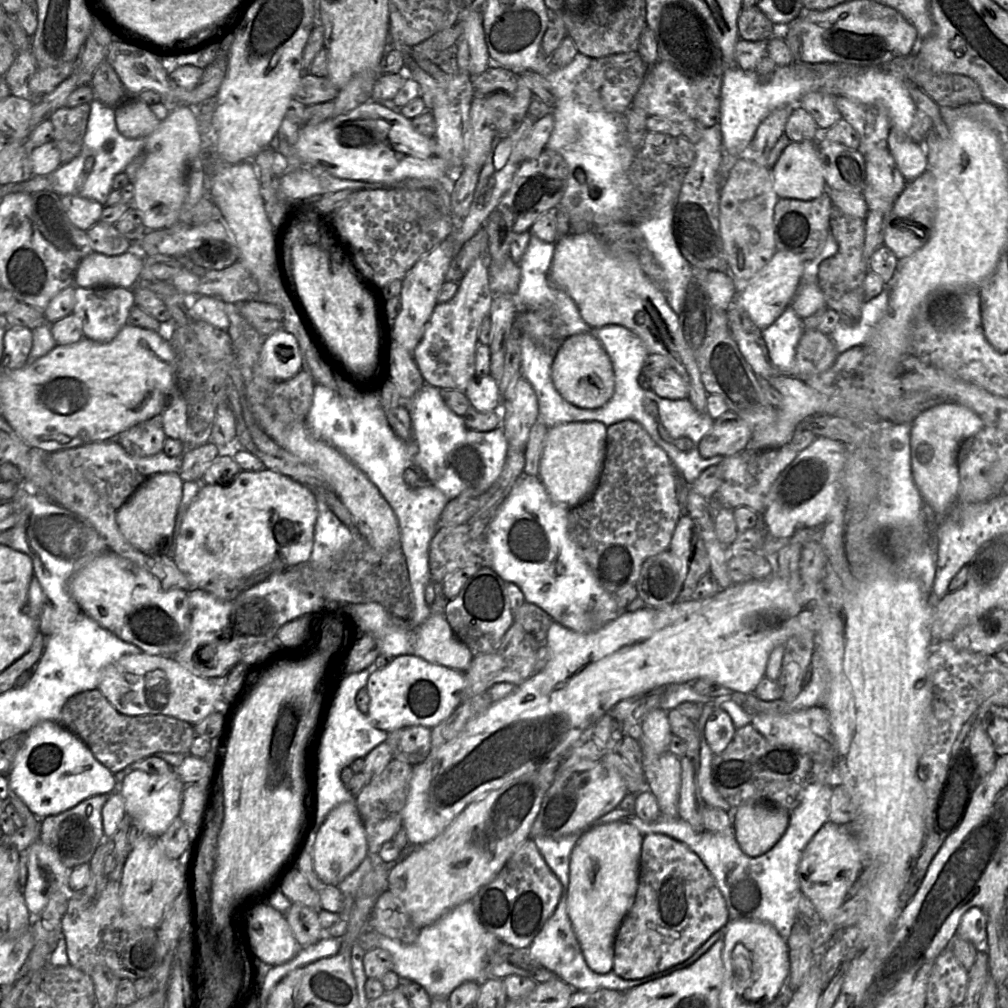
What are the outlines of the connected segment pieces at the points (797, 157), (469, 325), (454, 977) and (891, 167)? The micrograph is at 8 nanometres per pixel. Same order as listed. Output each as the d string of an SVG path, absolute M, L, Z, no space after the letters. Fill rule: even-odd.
M791 141L771 169L779 199L811 201L826 192L819 150L815 142Z
M487 248L466 272L454 298L435 306L422 339L412 353L426 384L464 393L469 381L475 376L479 330L484 319L489 317L495 296L489 284L490 266L491 255Z
M472 900L453 908L439 920L421 929L418 939L406 944L378 936L378 947L388 951L393 959L393 971L400 978L420 984L430 998L448 998L451 992L466 981L486 980L485 958L501 940L479 922Z
M876 148L864 155L866 186L863 192L868 211L890 213L906 180L897 168L888 148Z

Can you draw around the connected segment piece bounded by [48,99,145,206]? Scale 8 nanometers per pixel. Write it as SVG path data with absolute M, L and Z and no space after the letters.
M99 100L90 102L90 114L86 133L79 155L66 164L62 164L48 175L50 178L50 190L60 197L75 195L95 200L105 206L108 195L113 190L112 182L120 172L144 150L145 138L126 138L117 129L115 108L108 107Z

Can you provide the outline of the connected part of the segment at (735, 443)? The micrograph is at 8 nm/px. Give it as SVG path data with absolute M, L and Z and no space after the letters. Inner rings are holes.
M728 411L715 420L712 428L701 440L699 451L703 458L732 456L748 448L751 436L747 422L735 412Z

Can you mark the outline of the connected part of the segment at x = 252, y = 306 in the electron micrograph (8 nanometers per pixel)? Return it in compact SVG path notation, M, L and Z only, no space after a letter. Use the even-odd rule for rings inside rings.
M244 301L234 304L237 305L240 314L261 335L266 337L273 331L282 329L283 312L278 306L257 301Z

